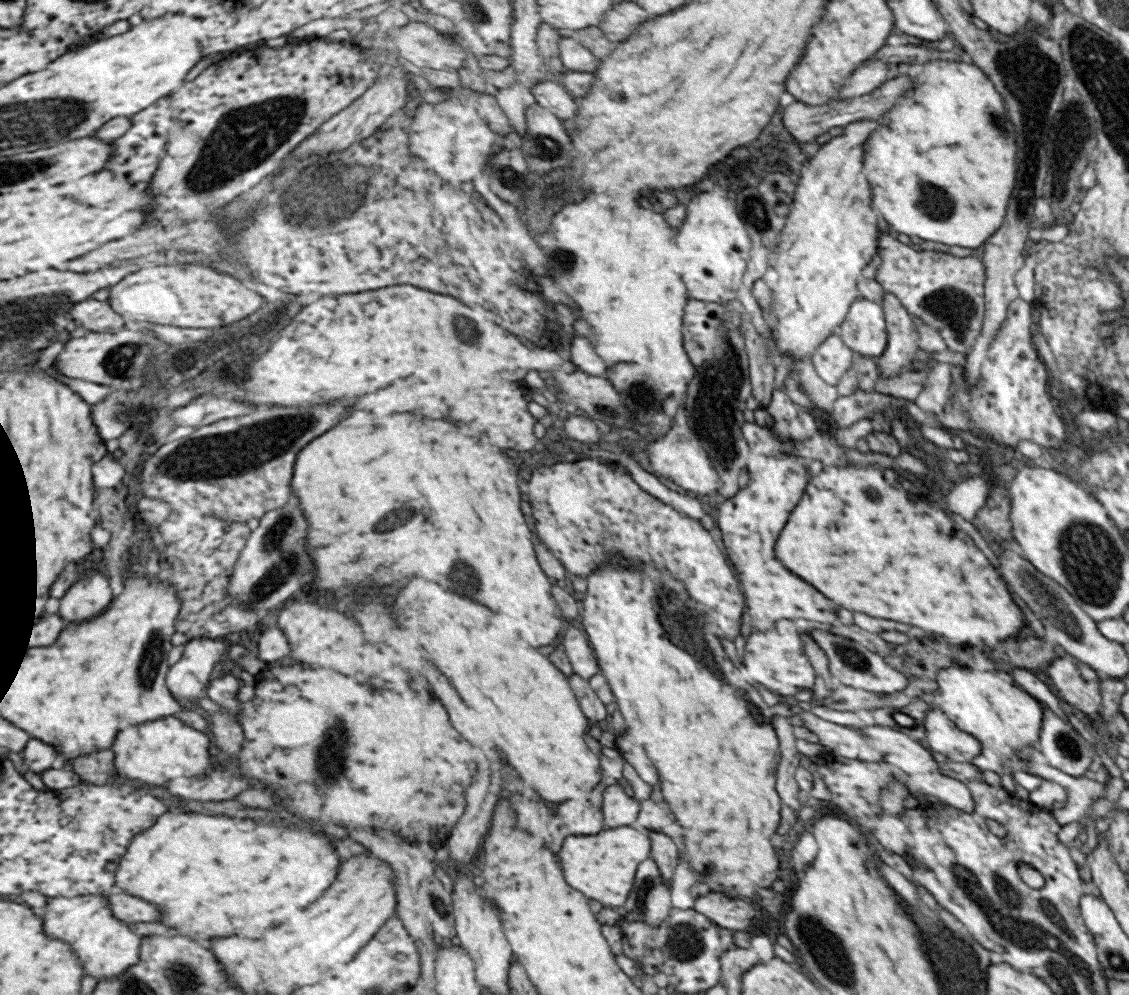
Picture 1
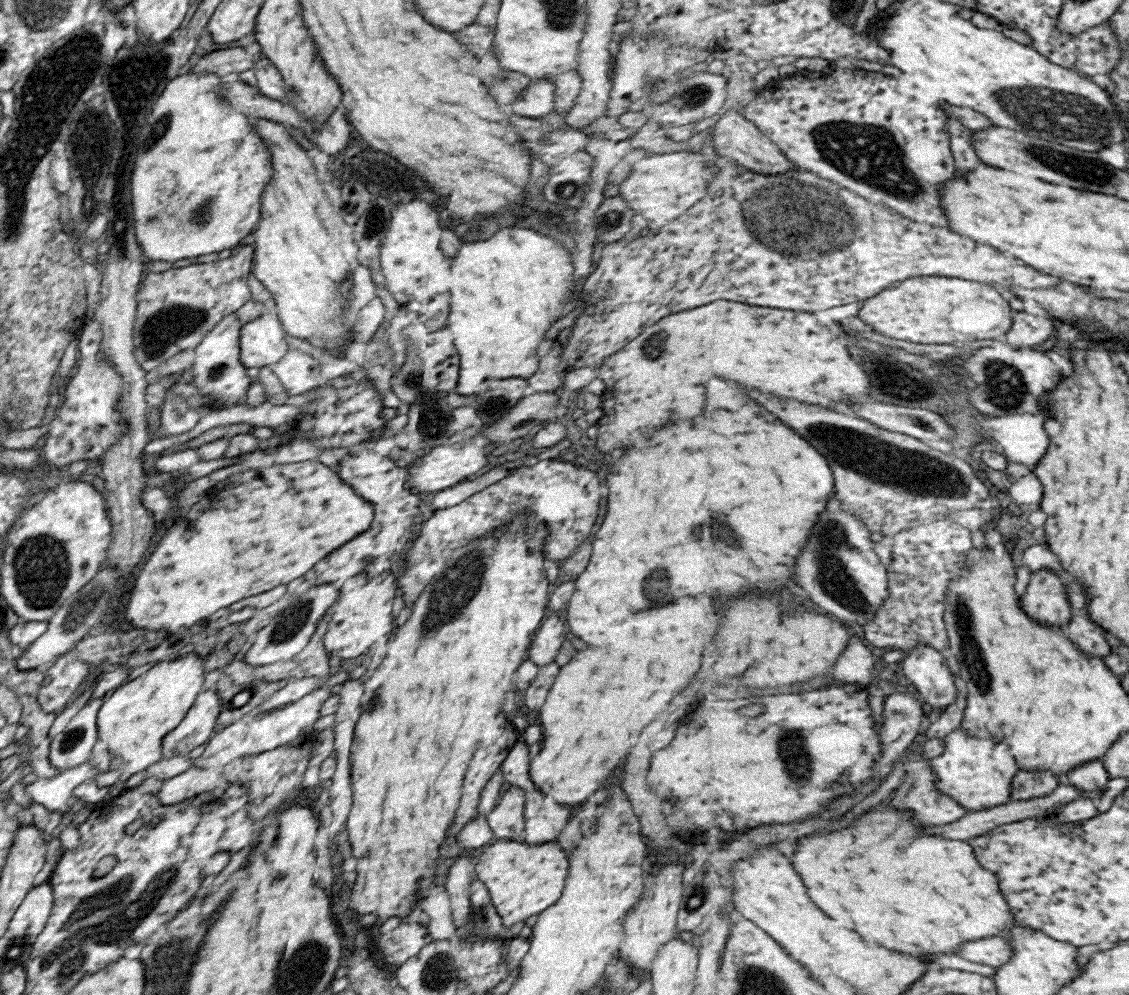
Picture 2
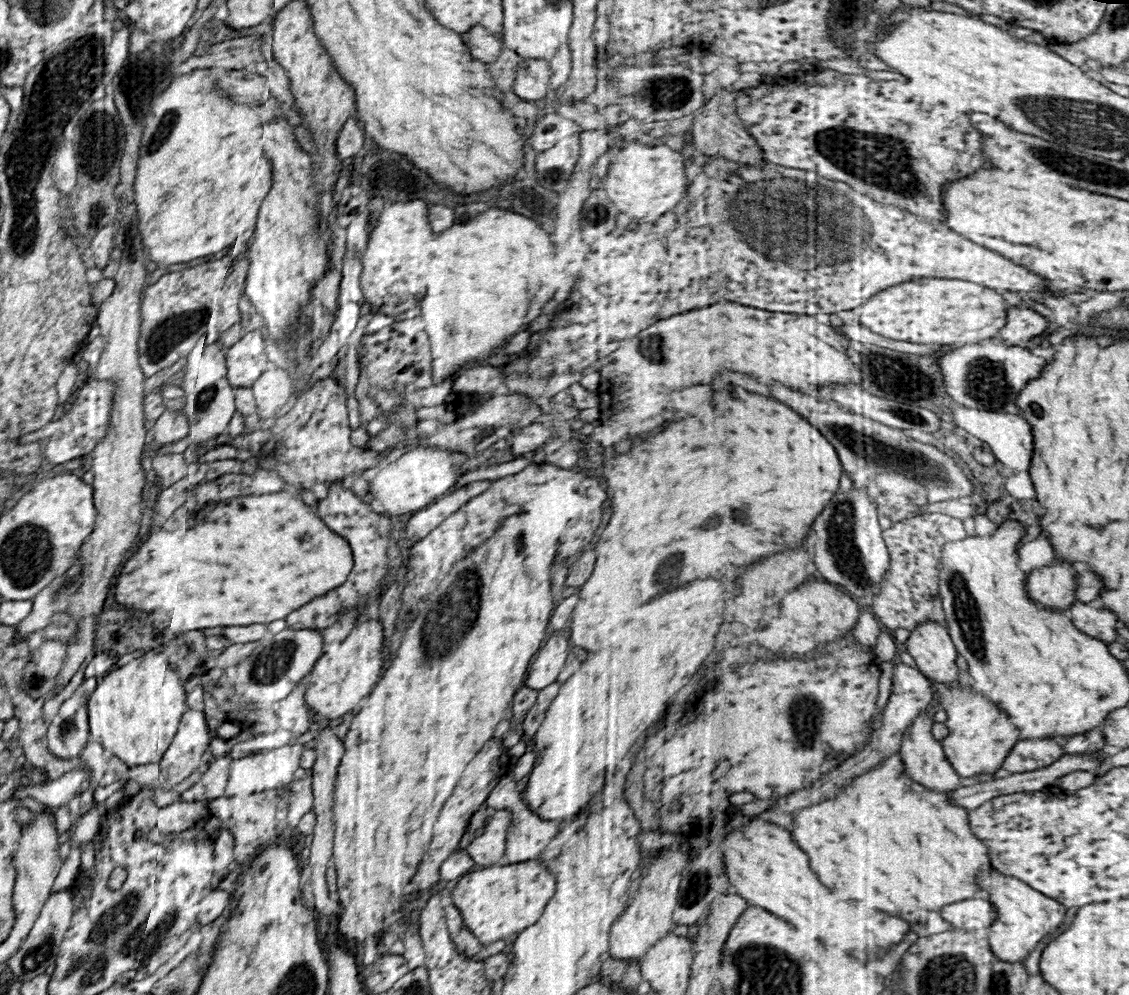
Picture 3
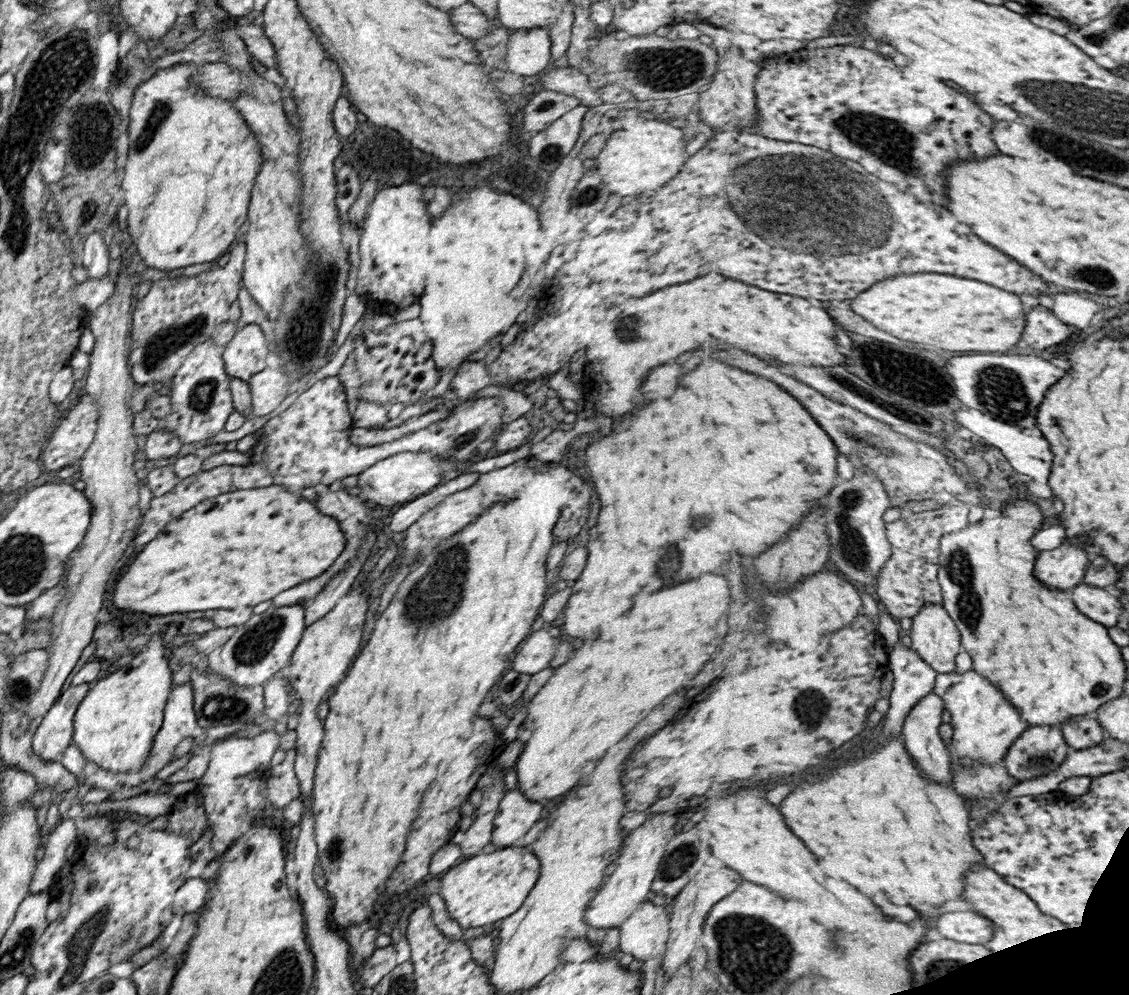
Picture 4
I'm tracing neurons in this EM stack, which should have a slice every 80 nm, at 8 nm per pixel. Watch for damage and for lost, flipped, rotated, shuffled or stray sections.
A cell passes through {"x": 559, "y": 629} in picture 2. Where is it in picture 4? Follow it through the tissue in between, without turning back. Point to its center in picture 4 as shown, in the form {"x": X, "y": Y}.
{"x": 532, "y": 656}

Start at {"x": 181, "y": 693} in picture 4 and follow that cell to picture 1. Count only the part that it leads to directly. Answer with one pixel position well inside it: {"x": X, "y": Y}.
{"x": 948, "y": 740}

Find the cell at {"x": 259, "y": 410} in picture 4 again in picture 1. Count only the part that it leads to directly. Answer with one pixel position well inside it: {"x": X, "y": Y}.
{"x": 833, "y": 360}

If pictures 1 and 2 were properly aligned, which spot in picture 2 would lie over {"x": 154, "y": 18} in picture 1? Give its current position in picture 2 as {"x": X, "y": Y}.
{"x": 948, "y": 19}

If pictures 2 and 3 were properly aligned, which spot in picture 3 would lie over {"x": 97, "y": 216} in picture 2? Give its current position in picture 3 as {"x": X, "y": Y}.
{"x": 109, "y": 217}

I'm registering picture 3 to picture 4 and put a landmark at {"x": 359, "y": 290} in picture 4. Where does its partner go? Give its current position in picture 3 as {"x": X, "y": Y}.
{"x": 354, "y": 295}

